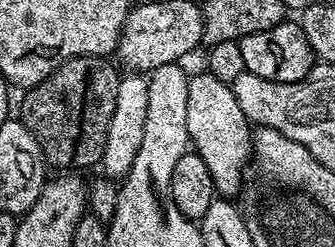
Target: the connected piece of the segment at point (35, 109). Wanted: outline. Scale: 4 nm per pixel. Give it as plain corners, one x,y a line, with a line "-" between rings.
68,59
54,73
38,85
23,92
18,118
32,130
38,141
44,162
49,168
68,169
68,155
72,155
72,139
76,139
76,115
80,115
80,95
84,95
84,63

